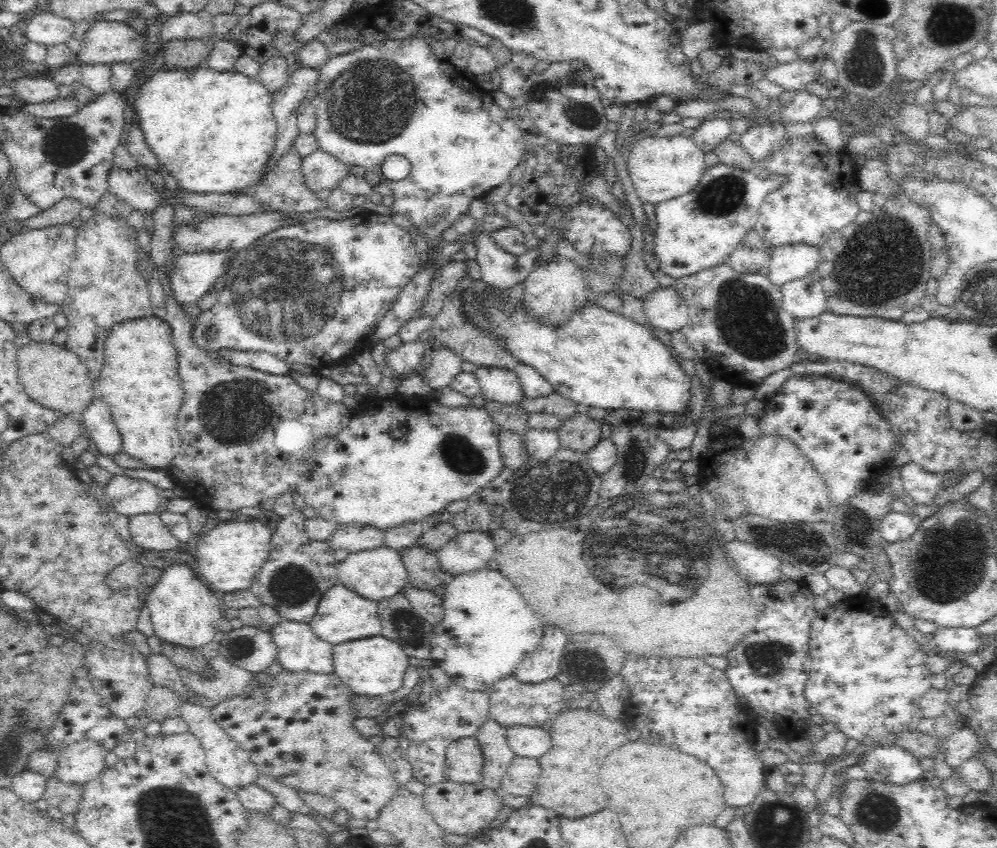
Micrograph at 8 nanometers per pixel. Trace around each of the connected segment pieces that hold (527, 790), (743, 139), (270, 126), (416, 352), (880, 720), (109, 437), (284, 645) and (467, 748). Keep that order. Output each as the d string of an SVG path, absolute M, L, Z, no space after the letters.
M515 756L501 780L502 792L514 796L534 796L540 772L537 759Z
M760 121L760 124L758 122L740 134L739 143L752 159L758 161L768 154L778 152L787 137L789 135L782 124Z
M202 66L195 69L176 69L159 68L154 76L144 81L144 84L138 87L138 93L135 95L134 112L137 116L140 128L145 136L145 141L149 144L150 150L154 152L156 158L165 169L176 179L180 189L192 193L216 193L228 194L252 192L253 188L264 178L268 172L267 164L275 151L277 122L273 115L271 107L272 93L262 84L258 78L246 77L243 73L235 70L230 72L213 71L210 67Z
M416 340L402 343L396 350L384 353L385 364L394 370L398 378L405 377L407 373L419 370L424 356L424 341Z
M863 595L854 596L820 609L814 615L814 618L812 618L812 622L810 622L808 636L809 655L813 657L813 667L809 673L808 680L804 682L802 692L808 704L816 708L816 714L820 714L825 722L836 724L837 730L845 734L848 739L852 738L852 740L858 740L858 742L864 744L873 744L874 747L890 745L890 742L892 742L898 734L912 734L916 732L916 726L918 726L918 723L922 719L919 707L920 699L932 688L931 682L933 675L932 672L928 670L927 649L918 645L918 641L916 642L912 636L908 635L908 633L896 623L894 617L892 617L892 613L882 606L879 600L868 599Z
M98 397L85 409L81 417L83 433L91 440L97 455L116 455L122 452L121 437L113 422L108 405Z
M283 620L269 628L269 633L277 646L276 661L282 670L316 674L333 672L333 645L318 638L310 624Z
M475 737L455 740L446 751L445 776L460 784L479 783L484 768L484 755Z

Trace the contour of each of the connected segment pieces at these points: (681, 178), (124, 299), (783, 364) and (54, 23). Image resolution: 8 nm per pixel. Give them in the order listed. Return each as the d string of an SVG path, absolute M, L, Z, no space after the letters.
M644 137L627 145L625 153L628 174L638 197L643 203L652 205L683 196L695 186L705 170L704 151L692 137Z
M93 212L86 221L77 222L75 229L76 252L72 256L71 267L66 276L68 292L60 304L60 312L67 318L67 324L64 324L63 331L68 333L68 337L63 346L78 355L80 362L84 363L84 367L86 367L89 380L96 388L104 362L105 342L112 327L129 320L152 317L153 306L150 300L148 281L144 280L136 265L138 264L138 253L141 251L136 237L138 230L128 226L126 220L112 220L110 216L104 216L102 212Z
M728 262L676 280L676 290L685 298L688 322L679 330L694 348L696 357L710 364L714 376L734 384L762 383L766 378L789 368L799 354L795 318L782 306L781 286L772 284L758 272L736 272Z
M50 12L37 13L25 26L26 39L47 48L67 43L74 32L72 21L57 17Z

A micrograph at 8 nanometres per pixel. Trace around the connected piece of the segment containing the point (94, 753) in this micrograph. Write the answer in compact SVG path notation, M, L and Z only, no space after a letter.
M81 740L58 752L54 777L63 783L85 785L104 770L107 754L98 743Z

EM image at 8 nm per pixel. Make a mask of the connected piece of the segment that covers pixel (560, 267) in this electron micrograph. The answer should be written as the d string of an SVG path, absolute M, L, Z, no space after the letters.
M556 256L553 261L546 260L537 264L526 280L523 280L523 307L537 320L543 320L546 324L562 324L572 316L572 312L579 305L588 301L585 273L574 261L562 256Z

